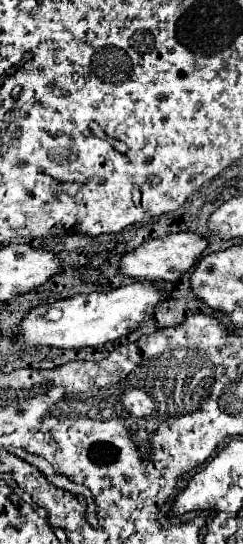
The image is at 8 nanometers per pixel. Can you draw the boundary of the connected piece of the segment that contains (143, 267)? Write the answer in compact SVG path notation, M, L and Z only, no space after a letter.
M194 233L166 235L162 239L146 241L140 247L136 247L134 251L122 255L118 269L122 275L134 277L138 281L176 281L176 279L180 279L180 275L184 271L188 271L194 265L196 257L204 251L206 245L208 245L208 241L202 239L200 235L194 235Z

